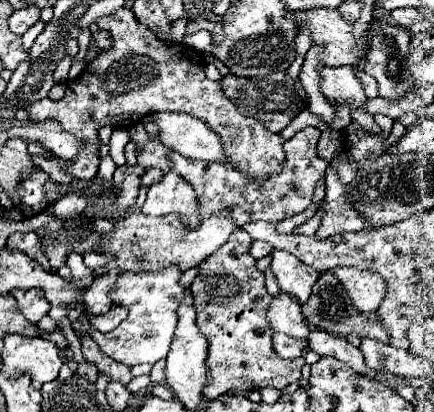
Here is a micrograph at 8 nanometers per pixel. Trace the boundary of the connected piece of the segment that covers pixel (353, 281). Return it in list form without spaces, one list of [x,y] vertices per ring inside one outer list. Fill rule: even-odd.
[[[355,267],[333,269],[337,279],[341,279],[353,305],[363,313],[373,313],[383,301],[385,279],[375,271],[361,271]]]

